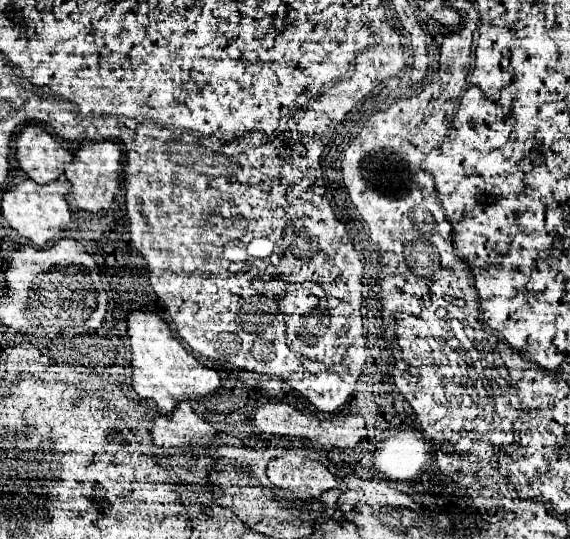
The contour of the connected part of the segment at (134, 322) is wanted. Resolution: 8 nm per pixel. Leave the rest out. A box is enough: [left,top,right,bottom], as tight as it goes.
[125,310,221,416]

